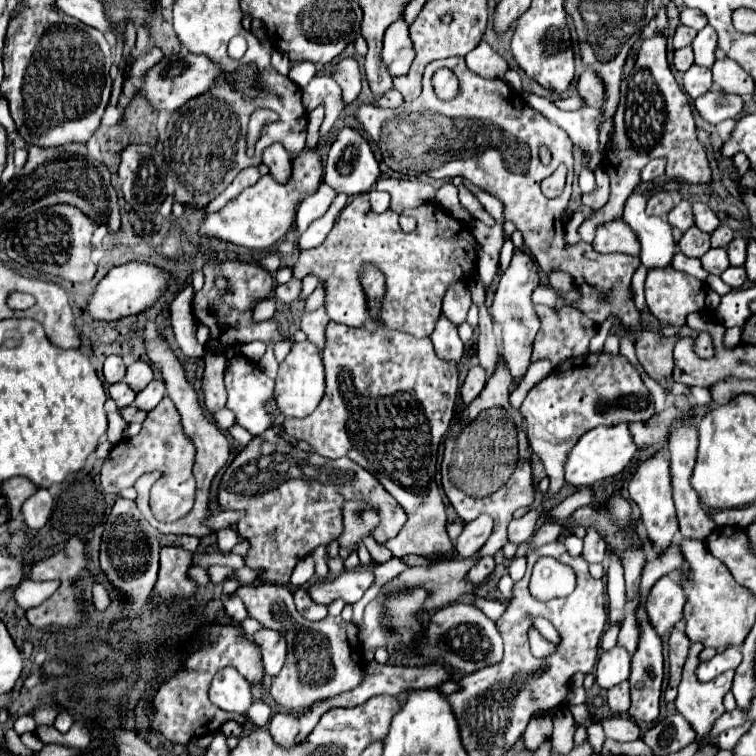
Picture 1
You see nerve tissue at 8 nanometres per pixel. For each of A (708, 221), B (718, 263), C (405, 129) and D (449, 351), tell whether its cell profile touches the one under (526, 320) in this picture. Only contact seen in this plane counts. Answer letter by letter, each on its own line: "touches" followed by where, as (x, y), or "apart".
A: apart
B: apart
C: touches (537, 266)
D: apart

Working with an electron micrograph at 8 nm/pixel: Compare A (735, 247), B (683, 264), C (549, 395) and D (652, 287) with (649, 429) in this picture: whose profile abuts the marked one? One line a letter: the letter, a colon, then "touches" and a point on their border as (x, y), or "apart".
A: apart
B: apart
C: touches (641, 421)
D: apart

